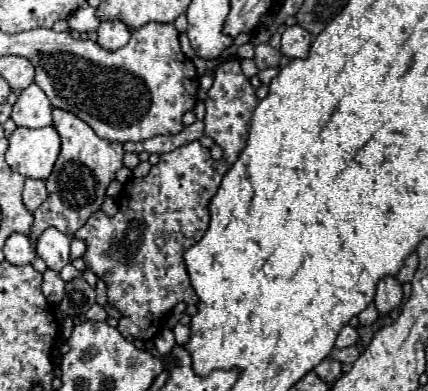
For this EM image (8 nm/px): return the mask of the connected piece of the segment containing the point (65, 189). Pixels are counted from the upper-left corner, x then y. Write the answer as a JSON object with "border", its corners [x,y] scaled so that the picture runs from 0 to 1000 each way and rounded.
{"border":[[[121,279],[126,325],[145,355],[145,381],[126,422],[121,448],[107,458],[112,509],[79,540],[79,570],[70,586],[70,616],[84,627],[89,606],[112,581],[131,581],[154,601],[173,601],[196,565],[238,529],[248,478],[266,463],[271,437],[285,427],[290,381],[280,366],[257,366],[234,355],[206,315],[182,304],[173,289]]]}

